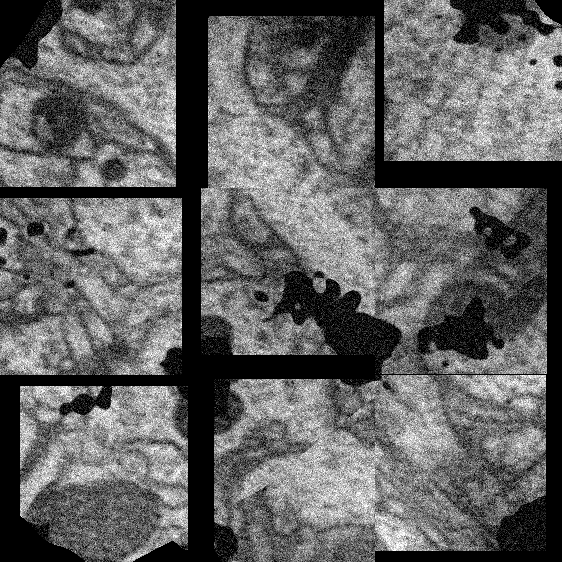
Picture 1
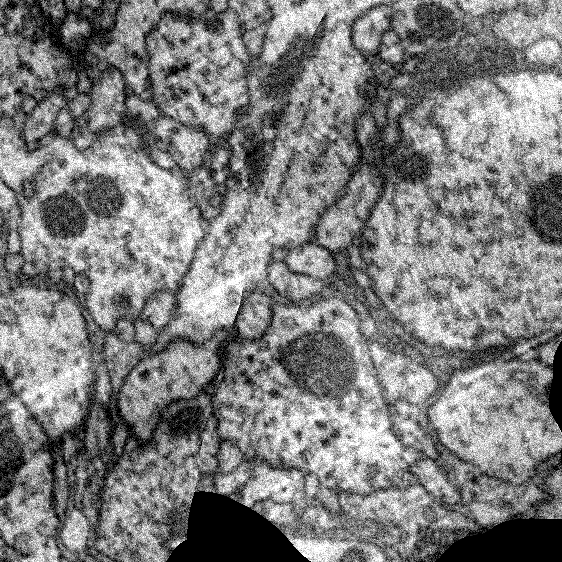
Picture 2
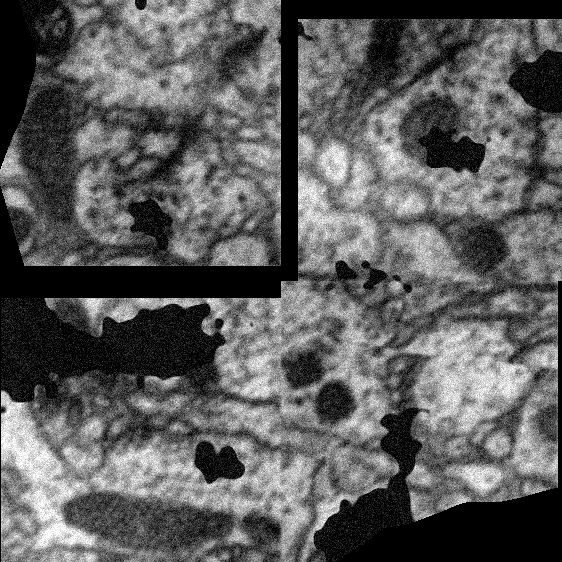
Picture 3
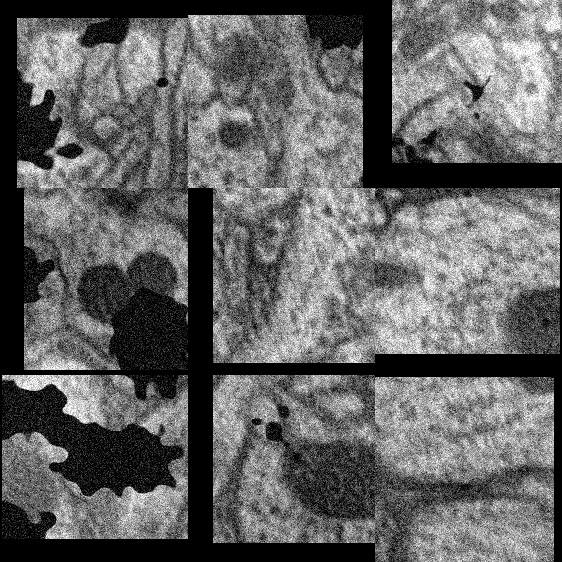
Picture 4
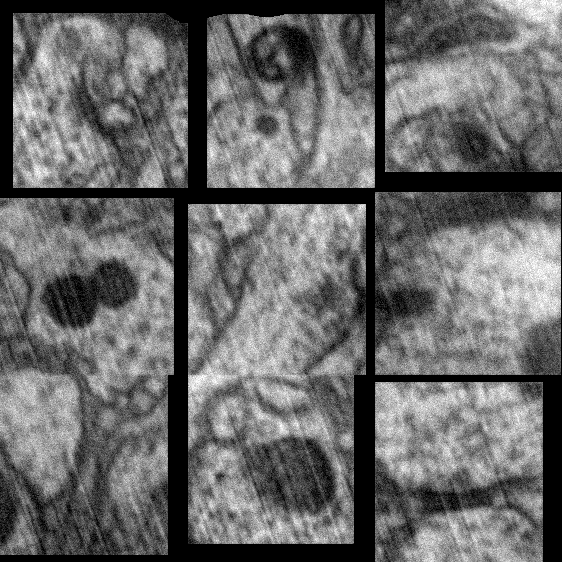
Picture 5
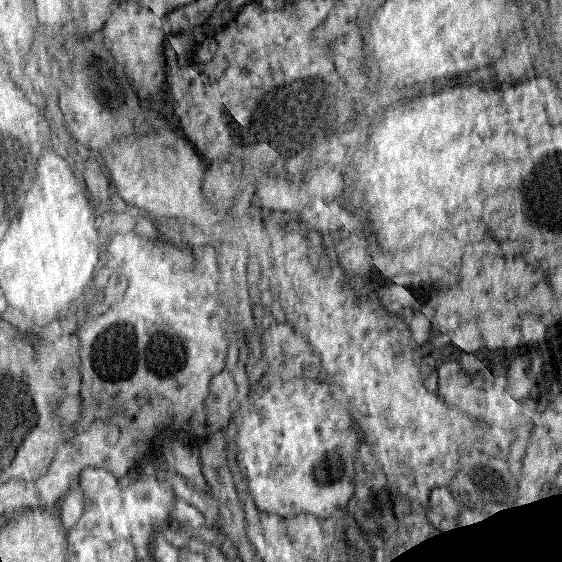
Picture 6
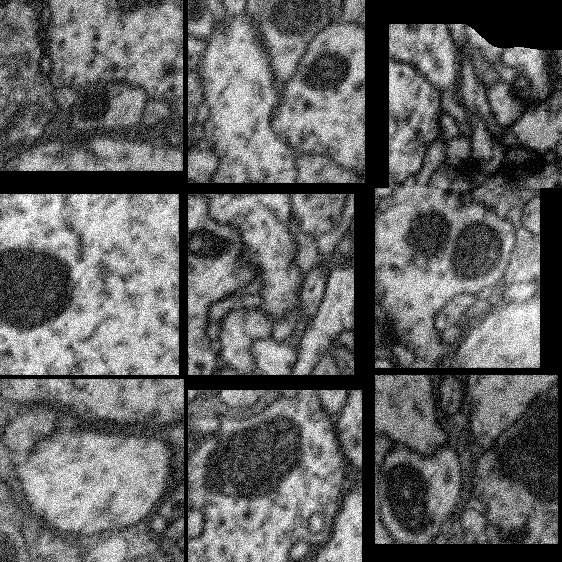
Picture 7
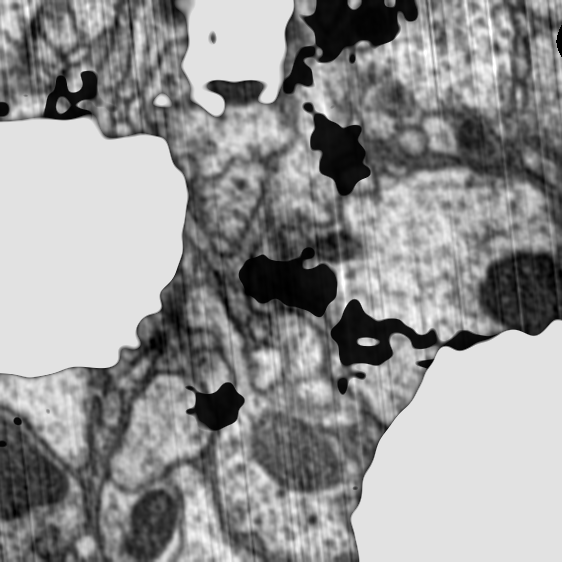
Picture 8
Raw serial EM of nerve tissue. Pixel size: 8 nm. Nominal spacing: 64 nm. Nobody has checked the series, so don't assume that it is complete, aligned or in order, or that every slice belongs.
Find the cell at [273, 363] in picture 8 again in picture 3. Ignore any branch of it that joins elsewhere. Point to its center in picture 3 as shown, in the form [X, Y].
[332, 161]

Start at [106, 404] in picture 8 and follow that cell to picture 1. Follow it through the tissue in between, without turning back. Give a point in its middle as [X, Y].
[379, 457]

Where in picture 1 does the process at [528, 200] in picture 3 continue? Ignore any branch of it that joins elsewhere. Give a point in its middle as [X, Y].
[527, 404]

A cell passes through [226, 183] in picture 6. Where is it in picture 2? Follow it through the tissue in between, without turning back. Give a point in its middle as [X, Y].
[253, 316]

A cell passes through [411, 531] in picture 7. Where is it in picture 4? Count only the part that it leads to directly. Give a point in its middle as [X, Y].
[146, 509]

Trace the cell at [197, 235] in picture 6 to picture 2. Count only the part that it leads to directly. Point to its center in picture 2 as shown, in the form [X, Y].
[159, 311]

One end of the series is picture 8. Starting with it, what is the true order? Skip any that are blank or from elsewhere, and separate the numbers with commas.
8, 7, 6, 4, 1, 5, 2, 3

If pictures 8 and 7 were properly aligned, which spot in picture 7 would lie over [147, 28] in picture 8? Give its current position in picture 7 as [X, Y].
[436, 45]

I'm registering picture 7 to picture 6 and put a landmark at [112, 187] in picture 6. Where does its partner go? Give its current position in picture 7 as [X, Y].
[436, 395]

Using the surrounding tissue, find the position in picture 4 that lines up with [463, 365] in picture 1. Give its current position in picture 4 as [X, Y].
[267, 486]

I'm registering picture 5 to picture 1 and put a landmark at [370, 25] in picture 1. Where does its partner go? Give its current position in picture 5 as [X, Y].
[503, 222]

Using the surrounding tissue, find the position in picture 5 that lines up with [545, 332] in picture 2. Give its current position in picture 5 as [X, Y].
[526, 479]

